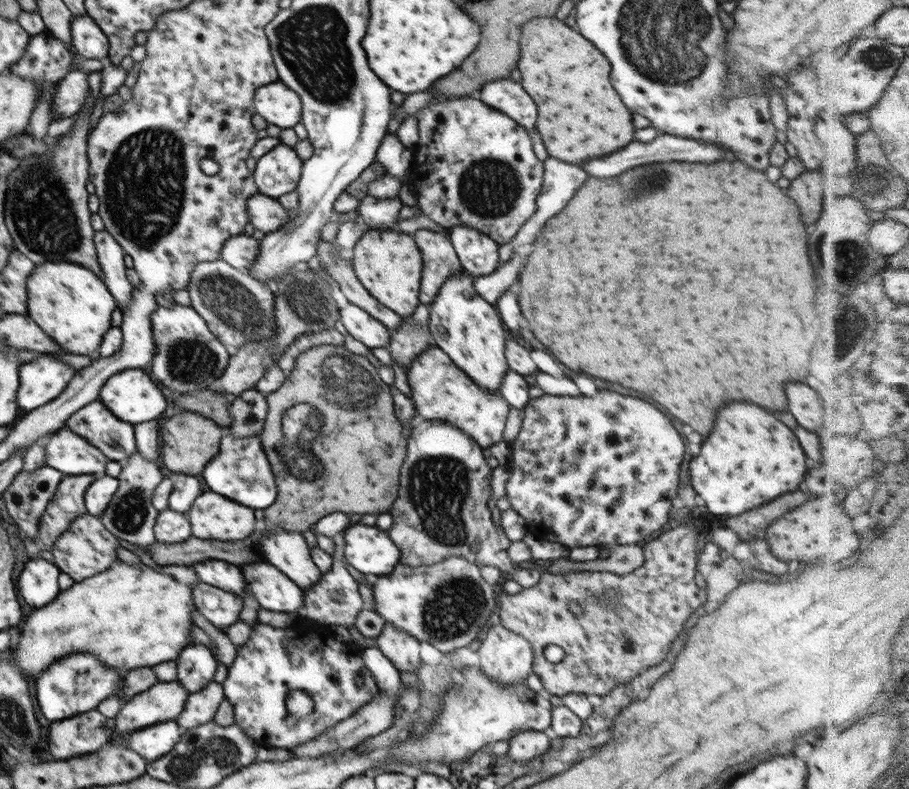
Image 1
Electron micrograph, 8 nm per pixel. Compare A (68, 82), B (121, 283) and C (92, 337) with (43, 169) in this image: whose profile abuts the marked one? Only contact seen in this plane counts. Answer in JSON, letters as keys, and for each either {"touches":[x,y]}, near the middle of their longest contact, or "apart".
{"A":{"touches":[84,100]},"B":{"touches":[96,255]},"C":{"touches":[73,263]}}

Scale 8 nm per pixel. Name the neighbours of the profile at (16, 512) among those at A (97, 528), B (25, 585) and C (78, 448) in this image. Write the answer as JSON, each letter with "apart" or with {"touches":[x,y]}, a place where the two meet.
{"A":"apart","B":"apart","C":{"touches":[55,469]}}

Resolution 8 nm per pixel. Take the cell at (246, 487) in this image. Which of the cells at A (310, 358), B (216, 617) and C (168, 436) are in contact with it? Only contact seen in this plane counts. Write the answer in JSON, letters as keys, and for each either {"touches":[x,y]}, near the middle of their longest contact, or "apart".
{"A":{"touches":[271,469]},"B":"apart","C":{"touches":[216,454]}}

